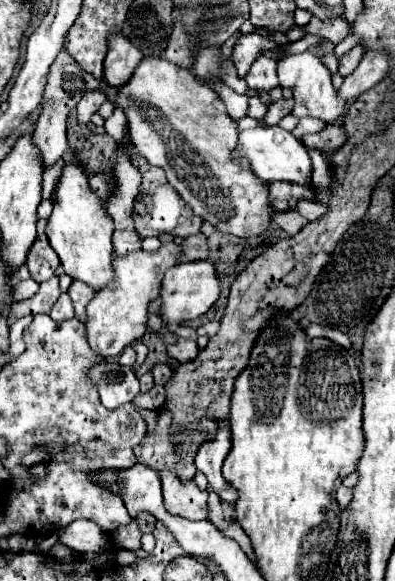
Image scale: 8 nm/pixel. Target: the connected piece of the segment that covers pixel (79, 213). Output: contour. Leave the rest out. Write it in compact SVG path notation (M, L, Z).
M73 157L65 163L63 175L53 193L53 213L47 221L47 237L53 251L61 259L63 271L75 279L87 283L93 291L101 291L113 283L115 273L111 267L113 225L107 217L105 205L95 201L95 193L87 189L87 175L79 169L79 159Z

